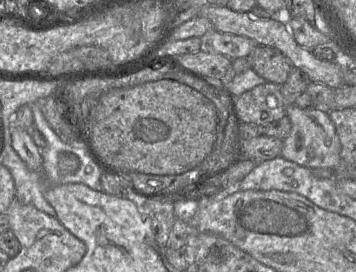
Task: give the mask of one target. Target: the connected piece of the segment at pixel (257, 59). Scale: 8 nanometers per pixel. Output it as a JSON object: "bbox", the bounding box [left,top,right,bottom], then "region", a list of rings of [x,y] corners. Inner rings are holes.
{"bbox":[246,45,292,85],"region":[[[256,45],[246,57],[249,67],[267,82],[283,85],[292,65],[277,49],[264,45]]]}

